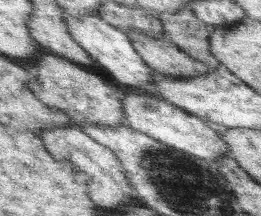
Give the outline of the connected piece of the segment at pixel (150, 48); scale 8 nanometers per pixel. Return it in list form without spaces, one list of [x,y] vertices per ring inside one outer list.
[[[128,33],[127,37],[134,50],[155,72],[171,78],[196,78],[209,72],[208,67],[197,62],[196,58],[190,58],[170,40],[156,40],[138,33]]]

